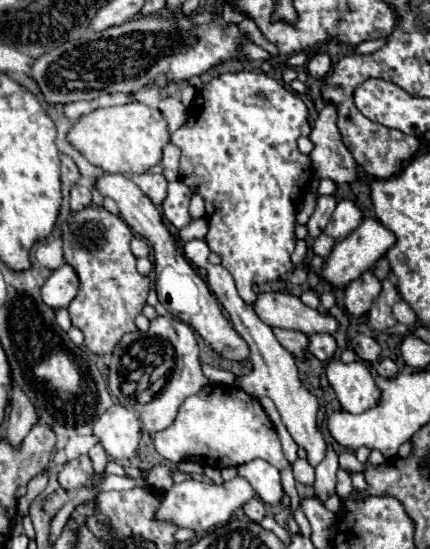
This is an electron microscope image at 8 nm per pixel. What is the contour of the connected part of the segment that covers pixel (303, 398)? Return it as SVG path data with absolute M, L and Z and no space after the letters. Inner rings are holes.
M190 240L190 242L184 244L184 256L196 268L206 268L208 270L210 290L220 300L222 308L230 314L230 320L232 320L236 332L248 342L248 346L252 350L252 364L254 364L254 368L252 368L250 374L238 376L234 382L234 386L242 388L244 392L248 392L254 398L268 396L276 404L276 408L278 408L278 412L282 416L282 422L288 428L288 432L292 434L292 438L296 440L296 444L302 446L302 448L306 448L308 462L312 466L316 466L324 458L324 454L326 454L326 440L324 440L322 432L316 428L316 410L318 410L316 396L302 386L292 354L286 352L278 344L278 340L272 334L272 328L268 324L262 324L262 320L258 320L258 316L254 316L254 312L250 312L250 304L242 302L242 298L236 292L234 278L230 276L230 272L224 270L224 266L212 266L212 264L208 264L208 254L210 254L210 248L208 248L206 240Z

